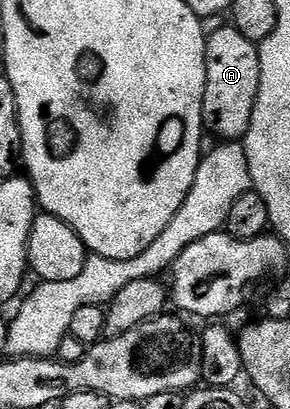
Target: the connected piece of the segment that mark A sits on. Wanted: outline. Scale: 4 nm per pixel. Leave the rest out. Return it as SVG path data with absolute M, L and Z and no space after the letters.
M231 23L207 36L204 124L207 132L225 142L239 142L250 127L260 82L260 51L257 42L246 39Z

